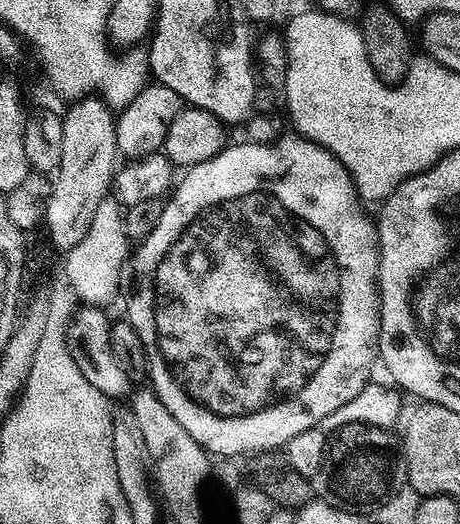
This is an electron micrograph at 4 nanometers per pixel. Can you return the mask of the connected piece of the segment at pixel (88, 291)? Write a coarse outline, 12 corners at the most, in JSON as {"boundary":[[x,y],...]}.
{"boundary":[[103,201],[65,273],[86,305],[106,307],[129,258],[124,211]]}

